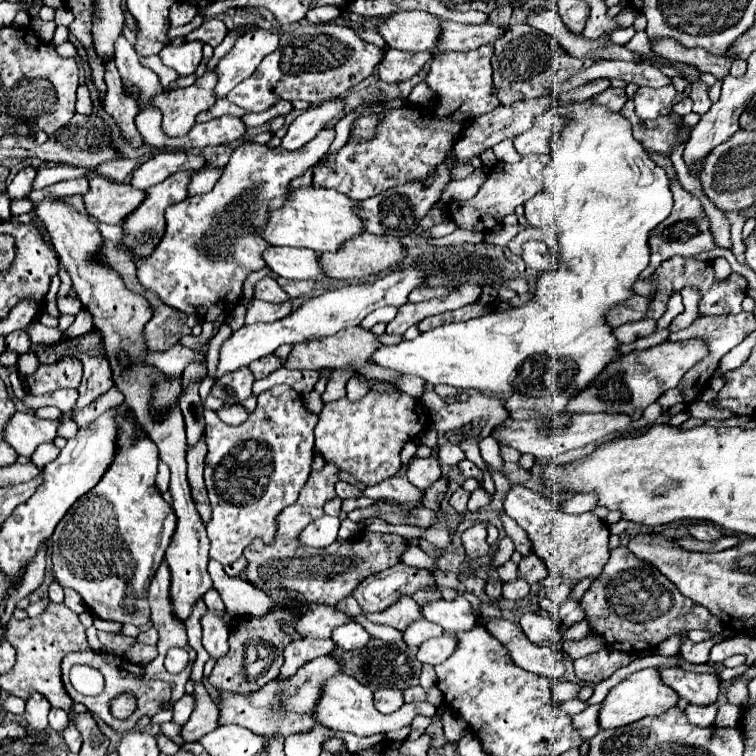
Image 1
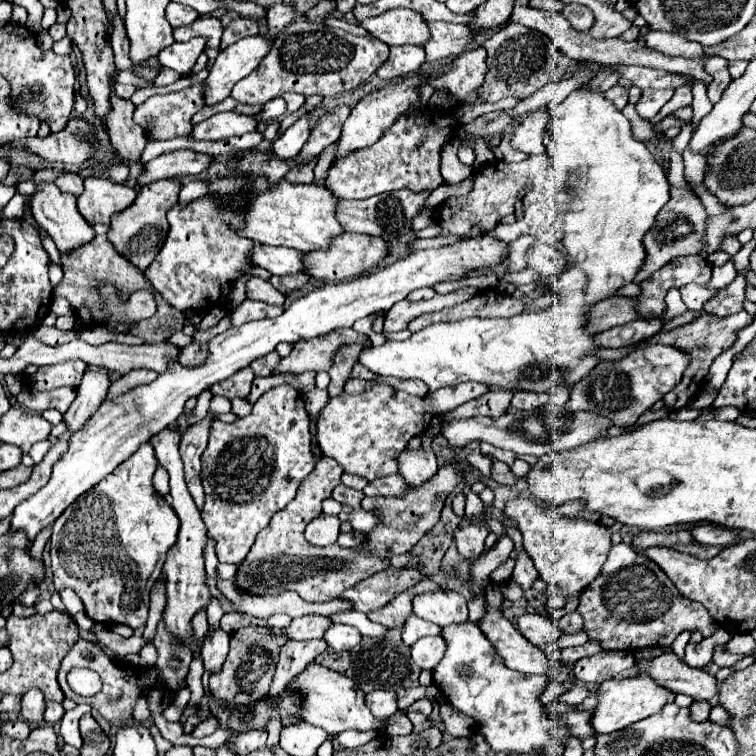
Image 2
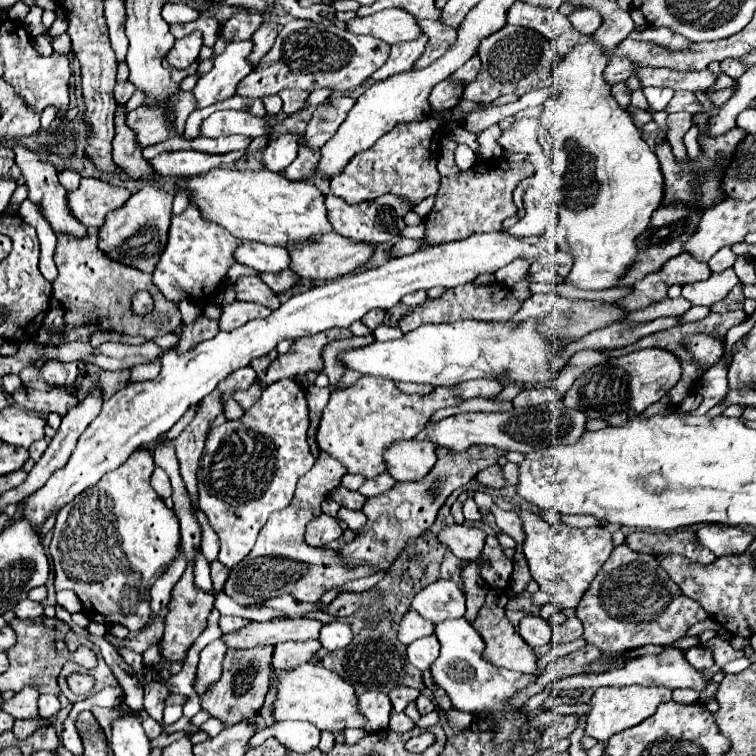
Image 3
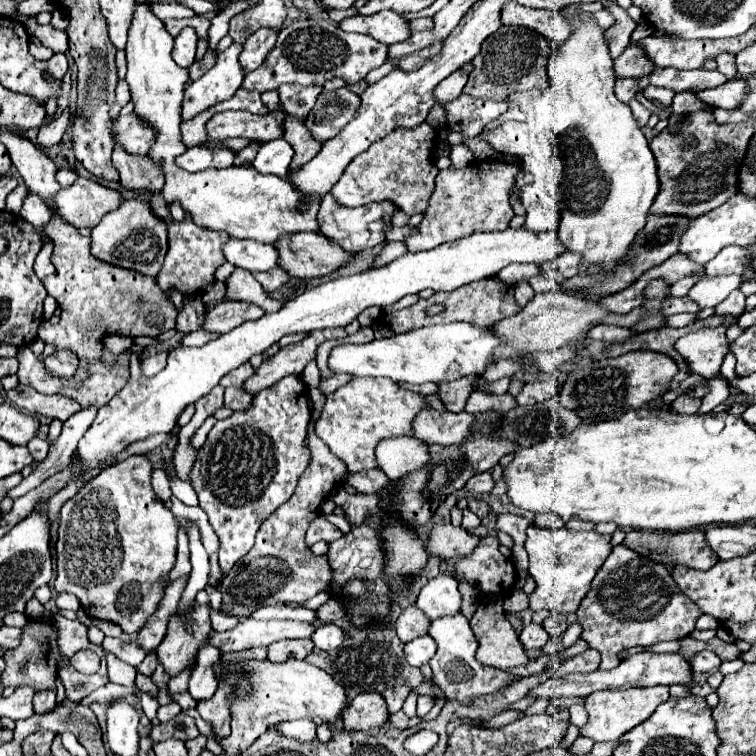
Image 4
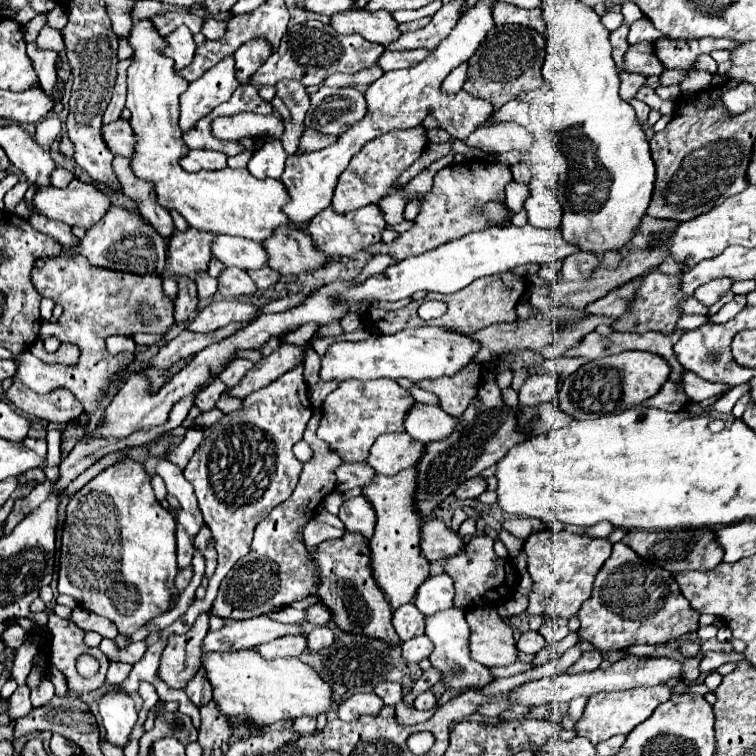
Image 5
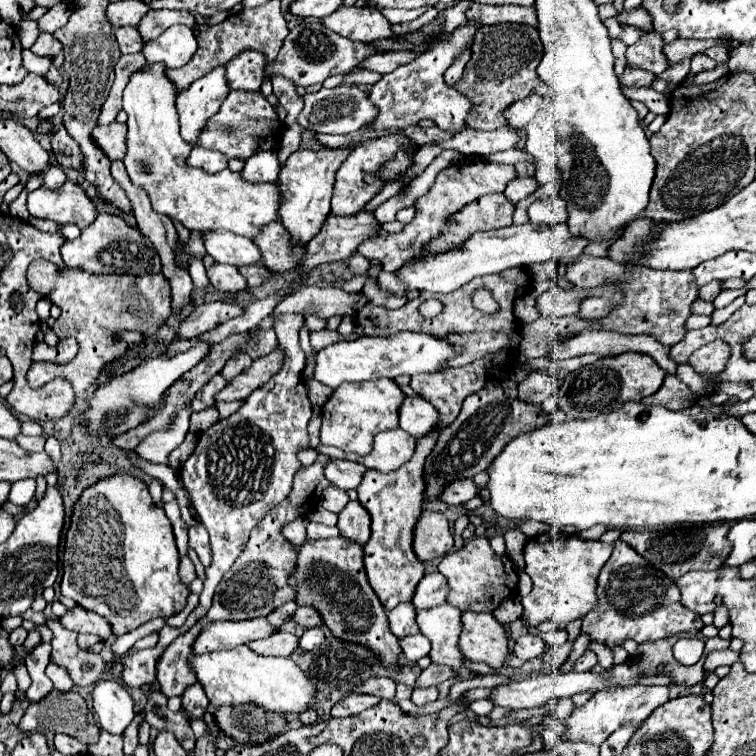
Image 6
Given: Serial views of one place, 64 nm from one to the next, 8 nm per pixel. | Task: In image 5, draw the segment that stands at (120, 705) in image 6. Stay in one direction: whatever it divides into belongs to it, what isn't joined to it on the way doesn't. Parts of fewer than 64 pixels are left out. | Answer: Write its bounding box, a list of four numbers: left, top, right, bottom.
[100,686,138,750]

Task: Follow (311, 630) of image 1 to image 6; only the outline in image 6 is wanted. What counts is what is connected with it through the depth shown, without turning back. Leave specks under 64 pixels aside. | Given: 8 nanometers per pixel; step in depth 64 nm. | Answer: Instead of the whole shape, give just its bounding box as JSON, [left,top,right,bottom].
[194,618,278,654]

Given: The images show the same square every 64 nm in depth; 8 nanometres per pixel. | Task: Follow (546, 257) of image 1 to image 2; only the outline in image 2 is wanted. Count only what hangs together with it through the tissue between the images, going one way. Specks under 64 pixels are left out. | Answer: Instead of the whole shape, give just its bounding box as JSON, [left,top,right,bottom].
[526,244,566,276]

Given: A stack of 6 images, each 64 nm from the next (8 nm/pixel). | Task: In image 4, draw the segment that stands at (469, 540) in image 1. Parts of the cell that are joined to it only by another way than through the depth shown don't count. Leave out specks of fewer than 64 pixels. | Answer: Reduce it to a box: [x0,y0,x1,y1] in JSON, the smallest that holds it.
[428,526,480,560]

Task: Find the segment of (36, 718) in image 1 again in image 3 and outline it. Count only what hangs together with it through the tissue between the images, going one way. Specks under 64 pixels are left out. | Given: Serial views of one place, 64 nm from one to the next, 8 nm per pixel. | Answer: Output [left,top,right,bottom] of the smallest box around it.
[2,688,38,720]

